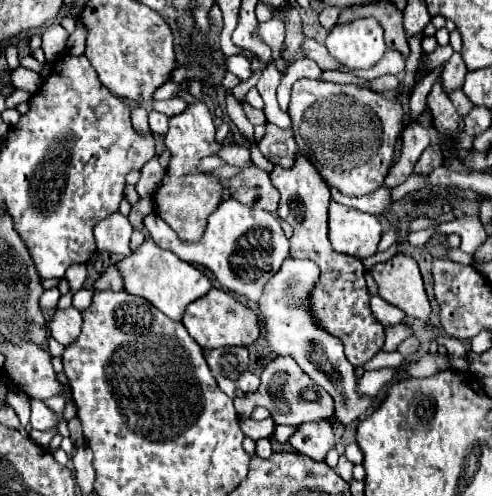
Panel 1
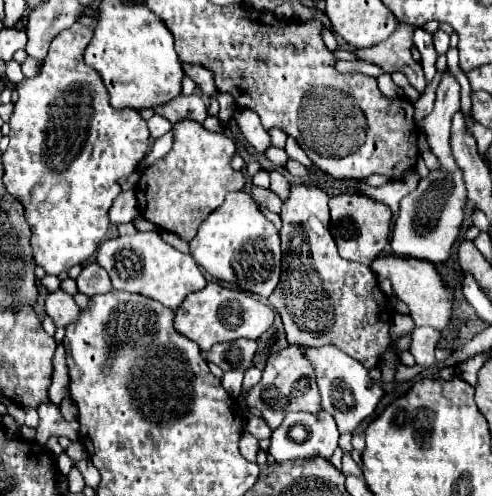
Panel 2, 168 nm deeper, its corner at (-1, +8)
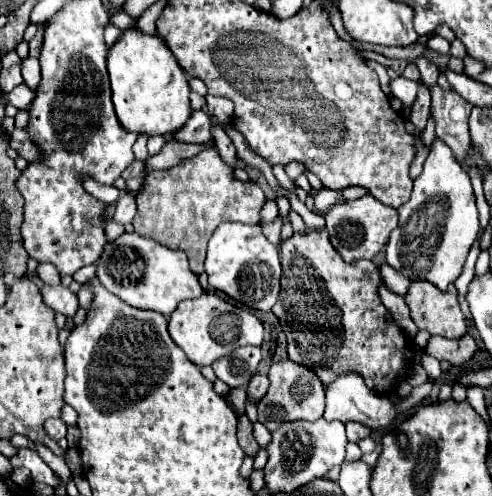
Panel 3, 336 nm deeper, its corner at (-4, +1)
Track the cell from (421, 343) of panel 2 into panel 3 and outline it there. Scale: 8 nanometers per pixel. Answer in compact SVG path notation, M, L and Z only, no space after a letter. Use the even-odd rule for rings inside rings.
M432 335L424 349L426 355L438 361L450 361L452 365L466 363L474 355L474 351L476 351L476 343L470 335L464 335L460 339L444 339L440 335Z

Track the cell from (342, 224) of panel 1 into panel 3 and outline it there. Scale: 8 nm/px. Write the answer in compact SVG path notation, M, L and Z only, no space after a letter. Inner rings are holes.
M364 195L356 201L336 203L326 213L326 227L330 233L330 243L342 255L342 259L348 263L354 263L360 259L374 259L380 253L380 249L386 245L386 241L388 241L392 229L396 229L396 225L398 225L398 211L394 207L380 203L372 195Z

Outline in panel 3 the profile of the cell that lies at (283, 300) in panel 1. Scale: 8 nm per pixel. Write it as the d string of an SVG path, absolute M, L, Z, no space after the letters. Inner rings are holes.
M342 373L338 375L326 389L326 409L324 409L324 419L328 421L358 421L370 429L382 429L388 427L396 417L396 409L392 405L392 401L386 395L376 395L374 391L370 391L364 383L364 377L360 377L360 373Z

